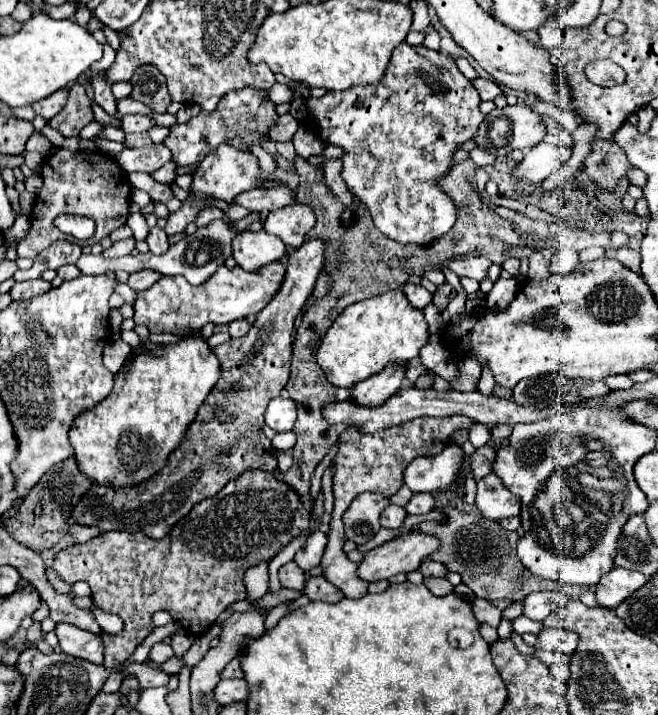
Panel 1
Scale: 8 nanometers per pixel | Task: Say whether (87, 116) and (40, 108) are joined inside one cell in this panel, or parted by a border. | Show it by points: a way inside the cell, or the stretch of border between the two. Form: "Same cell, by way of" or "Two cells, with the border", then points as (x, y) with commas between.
Two cells, with the border (49, 121), (65, 107), (69, 97), (69, 89)

